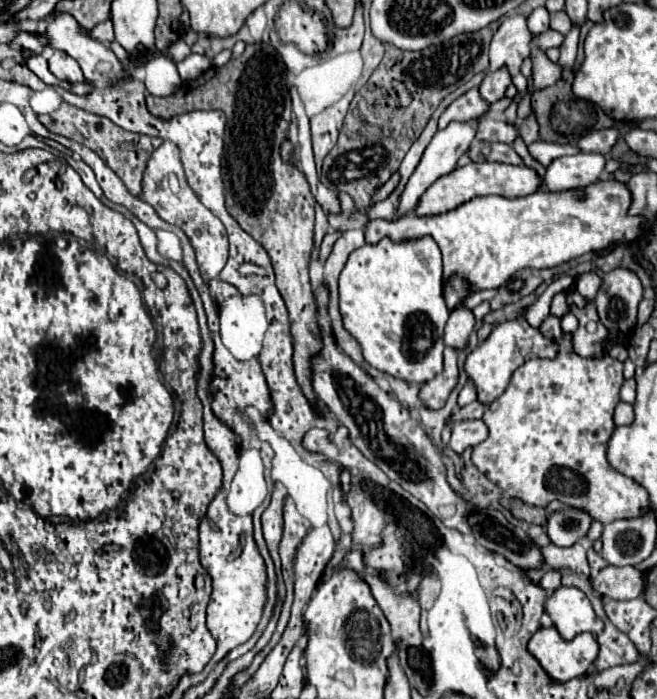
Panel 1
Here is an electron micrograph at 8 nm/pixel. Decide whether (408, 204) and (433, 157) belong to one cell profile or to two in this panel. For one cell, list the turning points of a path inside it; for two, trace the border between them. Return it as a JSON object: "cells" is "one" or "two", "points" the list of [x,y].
{"cells":"one","points":[[420,179]]}

